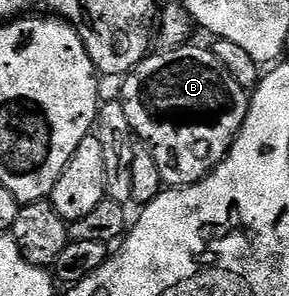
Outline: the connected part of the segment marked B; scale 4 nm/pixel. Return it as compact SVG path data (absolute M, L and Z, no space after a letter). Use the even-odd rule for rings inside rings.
M184 45L174 49L163 49L152 53L126 76L121 102L132 132L144 139L159 166L160 180L168 188L192 187L206 179L220 163L226 159L232 145L239 137L239 131L247 120L247 111L251 107L248 88L242 87L221 65L214 50Z

